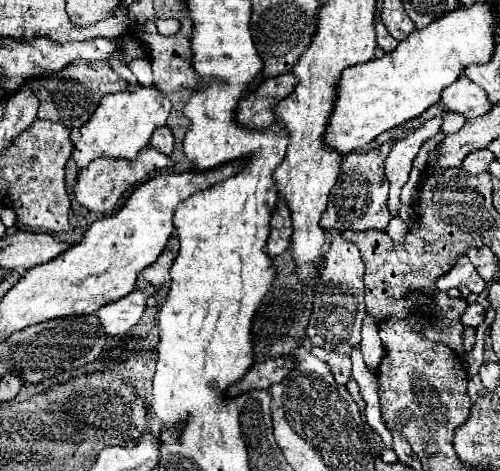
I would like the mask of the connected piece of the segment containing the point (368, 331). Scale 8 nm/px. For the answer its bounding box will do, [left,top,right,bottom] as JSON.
[360,316,382,370]

